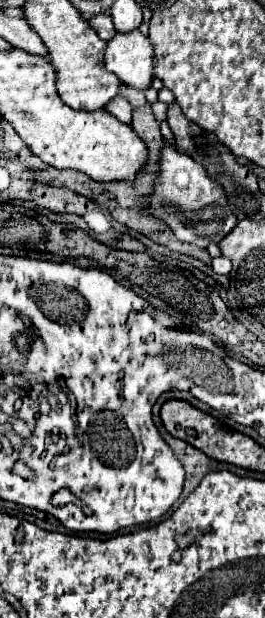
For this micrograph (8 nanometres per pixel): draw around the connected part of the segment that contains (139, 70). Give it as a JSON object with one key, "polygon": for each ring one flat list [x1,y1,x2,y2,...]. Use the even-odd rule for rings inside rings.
{"polygon":[[138,30,132,34,116,34,104,56,106,68,114,72,126,86,146,90,154,80,154,48]]}

